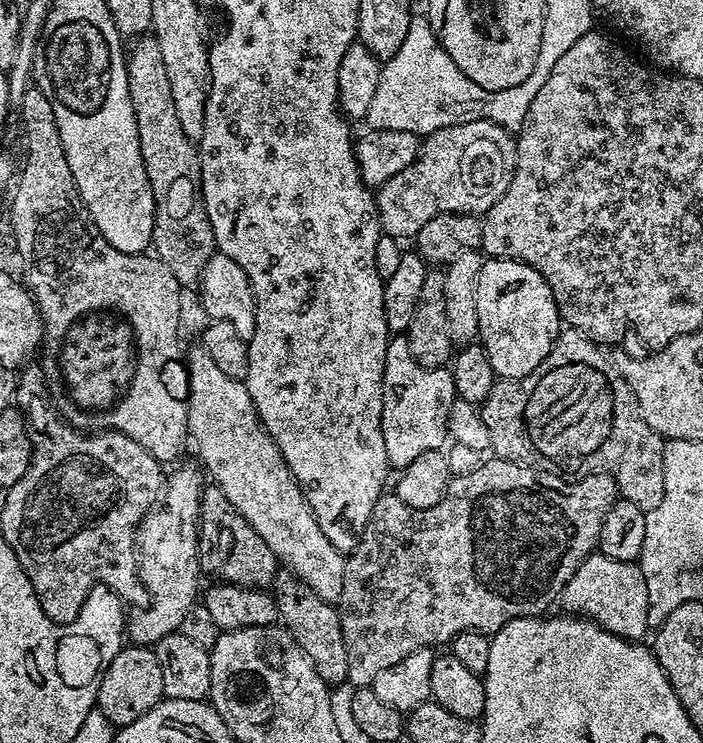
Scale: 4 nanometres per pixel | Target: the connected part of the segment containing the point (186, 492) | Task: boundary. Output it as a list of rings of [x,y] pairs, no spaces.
[[[180,468],[173,476],[167,477],[162,489],[162,502],[144,515],[136,530],[138,575],[149,597],[146,607],[137,611],[140,613],[133,620],[131,617],[127,621],[126,636],[133,645],[155,646],[160,639],[172,632],[179,632],[186,610],[197,603],[202,579],[199,554],[200,498],[206,480],[201,469],[196,468]]]

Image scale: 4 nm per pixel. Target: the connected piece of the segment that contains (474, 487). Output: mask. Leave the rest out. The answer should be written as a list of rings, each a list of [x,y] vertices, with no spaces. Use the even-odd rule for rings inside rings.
[[[491,458],[492,460],[485,459],[480,463],[477,468],[470,470],[466,474],[461,476],[452,476],[448,482],[448,489],[446,494],[438,501],[438,503],[432,508],[426,510],[418,510],[417,508],[411,508],[406,506],[406,502],[402,502],[395,494],[385,494],[378,498],[378,502],[374,502],[374,510],[370,514],[370,518],[366,522],[364,527],[364,533],[360,535],[360,541],[358,546],[344,561],[344,581],[342,582],[342,598],[338,605],[338,611],[340,614],[340,625],[342,626],[342,638],[346,642],[346,658],[348,659],[348,679],[347,683],[351,684],[353,689],[367,688],[372,683],[372,679],[381,670],[386,670],[386,666],[394,666],[394,662],[402,662],[402,658],[406,658],[406,654],[410,654],[414,650],[419,648],[432,648],[437,646],[436,644],[447,645],[455,636],[462,634],[463,632],[482,632],[485,634],[494,634],[502,626],[506,626],[506,622],[511,620],[517,620],[523,616],[542,616],[549,611],[548,608],[551,604],[557,603],[561,590],[566,586],[566,582],[570,582],[570,578],[574,574],[574,570],[578,570],[578,566],[582,566],[582,562],[588,556],[593,555],[597,551],[600,543],[600,530],[602,528],[602,522],[606,518],[606,514],[610,510],[610,506],[616,503],[618,499],[618,493],[616,491],[615,482],[609,478],[606,474],[590,474],[589,476],[582,476],[574,478],[570,485],[560,484],[558,480],[552,479],[550,476],[539,476],[536,468],[527,468],[524,464],[515,464],[513,460],[501,460],[499,458]]]

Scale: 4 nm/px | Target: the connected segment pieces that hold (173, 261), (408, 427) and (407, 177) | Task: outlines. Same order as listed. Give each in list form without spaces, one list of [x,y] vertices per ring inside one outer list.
[[[152,34],[135,37],[131,44],[126,52],[128,89],[134,118],[138,122],[142,162],[154,194],[151,247],[155,257],[168,267],[174,278],[178,278],[181,289],[195,289],[206,262],[210,262],[218,250],[200,189],[200,154],[197,145],[182,134],[182,126],[178,123],[174,98],[170,98],[170,78],[166,78],[166,62],[162,62],[162,46],[158,46]]]
[[[396,334],[386,346],[386,366],[382,374],[382,442],[386,444],[386,458],[393,469],[403,470],[418,458],[418,454],[434,452],[445,447],[444,440],[449,439],[448,419],[451,406],[458,399],[454,390],[454,378],[447,367],[423,368],[414,362],[410,354],[407,335]]]
[[[488,120],[470,121],[465,124],[446,126],[423,137],[420,154],[402,174],[394,174],[382,187],[375,189],[376,209],[380,215],[380,226],[385,236],[397,238],[415,237],[418,230],[438,215],[460,212],[462,215],[479,217],[488,212],[510,186],[510,178],[516,169],[516,142],[511,131]]]

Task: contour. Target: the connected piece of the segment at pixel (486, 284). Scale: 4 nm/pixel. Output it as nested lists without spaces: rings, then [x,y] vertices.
[[[485,259],[482,270],[476,279],[476,297],[478,298],[479,343],[486,350],[486,358],[490,358],[490,366],[502,380],[521,380],[530,374],[550,354],[552,342],[562,328],[560,312],[552,297],[547,282],[528,264],[521,260]]]

